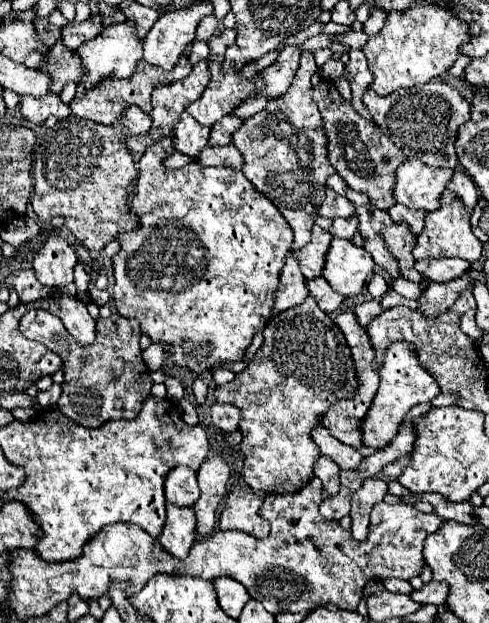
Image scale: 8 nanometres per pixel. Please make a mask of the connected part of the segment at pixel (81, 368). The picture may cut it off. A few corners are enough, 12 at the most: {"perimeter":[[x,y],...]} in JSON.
{"perimeter":[[44,309],[26,339],[62,357],[58,409],[98,429],[134,419],[154,383],[136,319],[98,319],[80,347]]}

